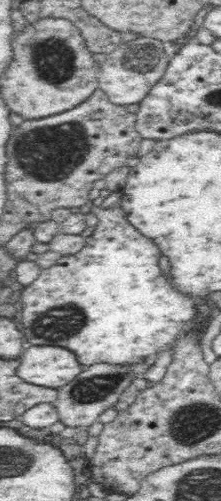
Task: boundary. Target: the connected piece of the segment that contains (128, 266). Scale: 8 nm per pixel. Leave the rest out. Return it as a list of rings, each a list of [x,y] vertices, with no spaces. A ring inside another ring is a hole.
[[[112,204],[111,207],[93,206],[92,213],[98,217],[98,223],[94,227],[92,235],[85,239],[84,247],[74,255],[62,256],[54,265],[48,268],[41,268],[40,275],[30,285],[23,288],[21,293],[21,307],[18,314],[18,321],[21,332],[23,333],[27,345],[54,345],[54,347],[66,347],[70,351],[76,353],[77,360],[81,365],[94,365],[94,363],[108,364],[136,364],[139,360],[145,358],[153,358],[158,349],[168,344],[173,344],[178,337],[184,334],[190,323],[192,323],[199,315],[198,301],[180,293],[178,289],[174,289],[174,285],[168,281],[166,275],[162,275],[160,271],[160,249],[156,243],[150,243],[148,237],[144,237],[140,231],[136,231],[126,217],[126,212],[118,204]]]

